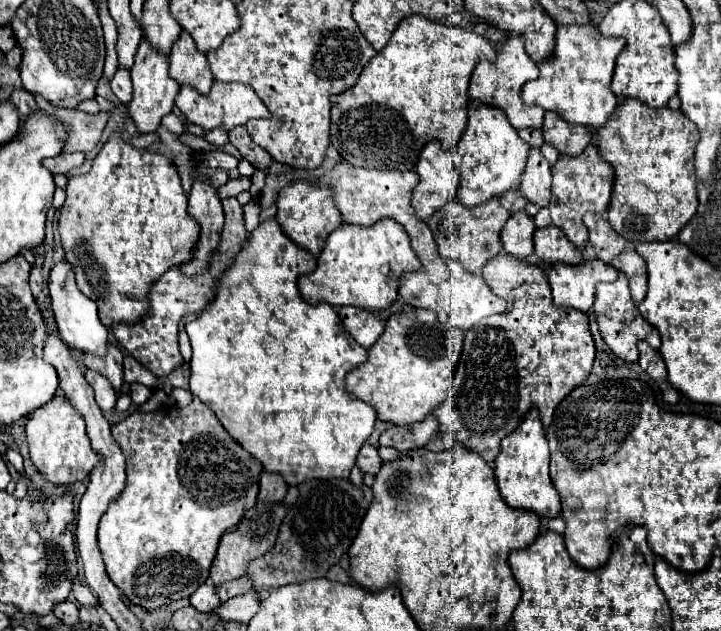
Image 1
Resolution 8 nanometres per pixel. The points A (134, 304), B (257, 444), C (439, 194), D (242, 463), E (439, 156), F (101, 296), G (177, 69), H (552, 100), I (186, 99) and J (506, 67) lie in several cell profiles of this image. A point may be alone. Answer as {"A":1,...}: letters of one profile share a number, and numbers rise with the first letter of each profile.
{"A":1,"B":2,"C":3,"D":4,"E":3,"F":1,"G":5,"H":6,"I":7,"J":8}

